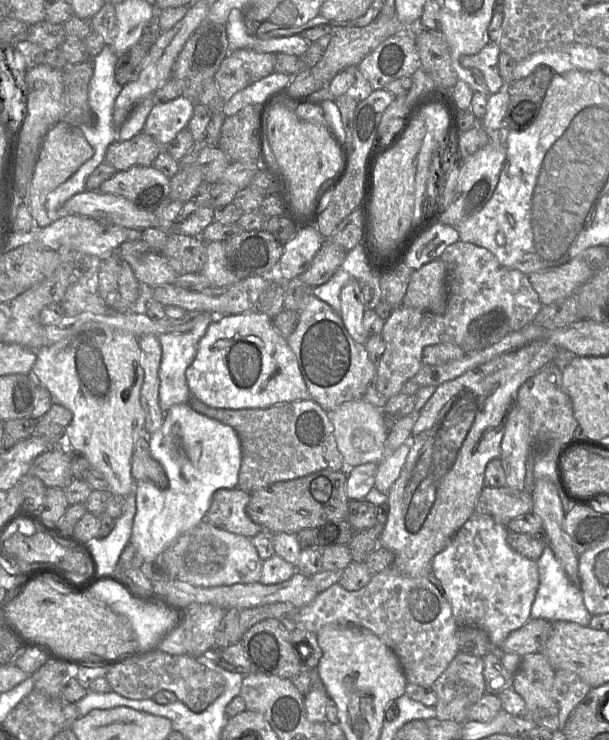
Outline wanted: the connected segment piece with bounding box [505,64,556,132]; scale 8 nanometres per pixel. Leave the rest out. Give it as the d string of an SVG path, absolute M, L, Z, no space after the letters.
M541 64L528 76L508 84L509 104L505 115L508 130L522 132L534 124L555 74L551 67Z

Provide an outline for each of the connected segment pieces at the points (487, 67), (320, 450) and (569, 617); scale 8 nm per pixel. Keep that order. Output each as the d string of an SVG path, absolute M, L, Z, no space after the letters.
M490 41L476 55L463 55L460 57L462 66L478 69L482 73L490 94L497 93L504 83L498 67L500 53L498 43Z
M191 396L188 404L195 412L231 426L238 434L242 461L237 487L243 491L253 493L276 482L293 480L320 470L346 469L343 456L336 444L333 424L327 412L313 400L298 400L270 408L225 409L212 408Z
M545 545L542 555L537 560L537 565L539 569L539 587L531 606L530 617L548 621L567 621L588 626L592 615L584 604L581 587L569 580L550 546Z

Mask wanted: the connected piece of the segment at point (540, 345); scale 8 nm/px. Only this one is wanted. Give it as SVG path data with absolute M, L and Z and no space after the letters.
M536 341L500 355L437 386L421 408L408 442L409 453L399 477L387 494L389 514L378 541L378 546L394 554L392 567L399 573L411 578L431 575L433 558L475 512L477 500L485 487L486 466L492 459L500 458L506 419L517 404L518 389L541 368L553 364L558 352L559 349L551 343Z

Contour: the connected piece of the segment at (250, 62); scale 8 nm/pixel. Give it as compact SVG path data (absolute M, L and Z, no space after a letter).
M246 48L230 53L220 64L215 82L221 99L226 102L234 94L274 72L275 54Z

